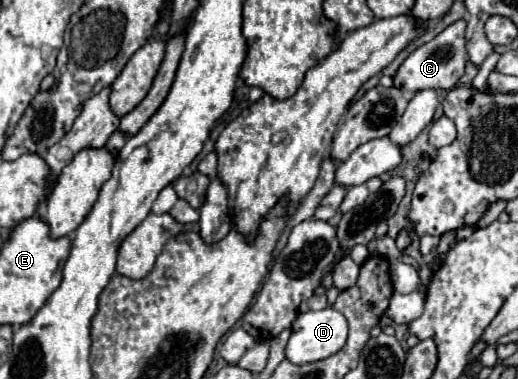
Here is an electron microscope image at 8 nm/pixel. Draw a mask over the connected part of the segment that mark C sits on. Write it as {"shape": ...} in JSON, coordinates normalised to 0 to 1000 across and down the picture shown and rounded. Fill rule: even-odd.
{"shape":[[[888,50],[888,55],[873,61],[869,71],[861,71],[834,108],[811,119],[799,140],[792,140],[761,198],[761,230],[776,235],[776,240],[795,240],[795,245],[815,240],[815,235],[869,240],[884,219],[884,208],[896,198],[896,177],[903,161],[896,77],[900,77],[900,55]]]}

